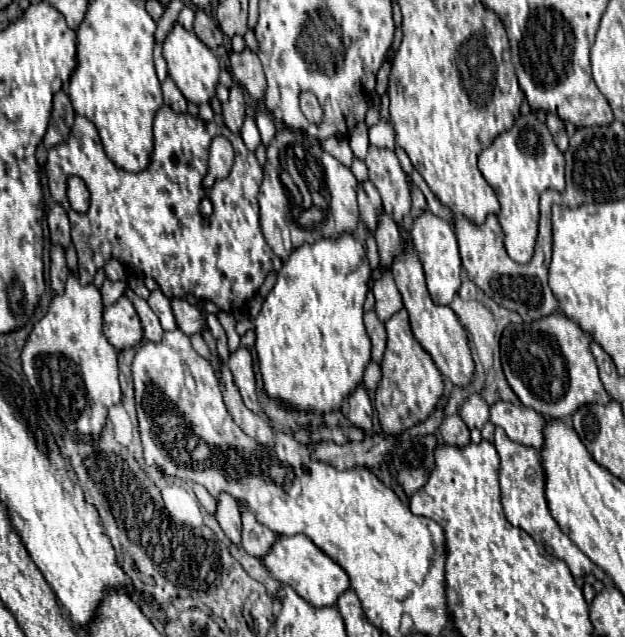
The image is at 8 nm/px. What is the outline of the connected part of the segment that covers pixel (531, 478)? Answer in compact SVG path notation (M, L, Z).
M501 427L495 429L493 443L501 457L501 469L499 469L501 501L503 501L505 517L509 519L509 523L527 531L537 543L541 541L549 553L563 559L573 577L583 577L583 575L593 573L597 579L603 579L605 573L559 529L557 521L549 513L547 499L545 499L545 473L543 473L543 465L541 465L541 453L535 447L525 447L521 443L511 441Z

